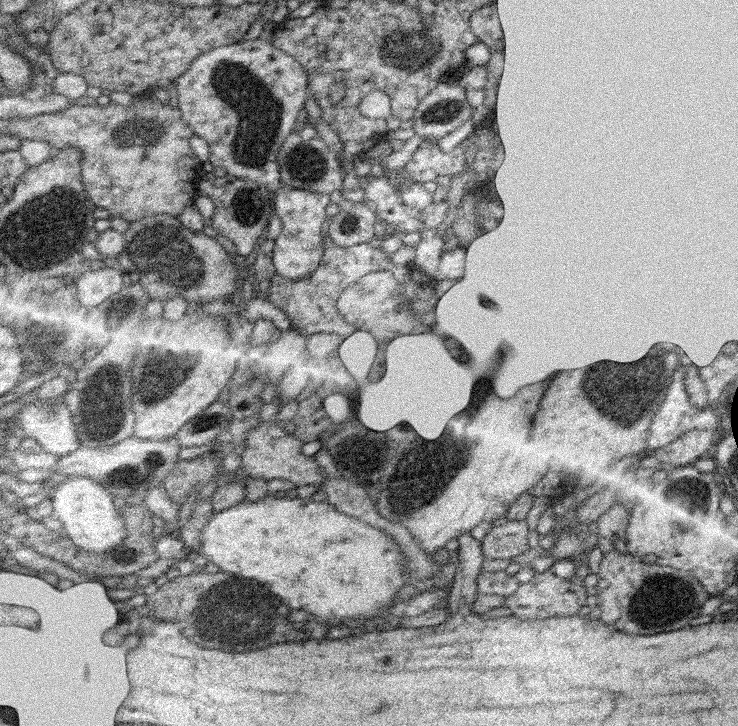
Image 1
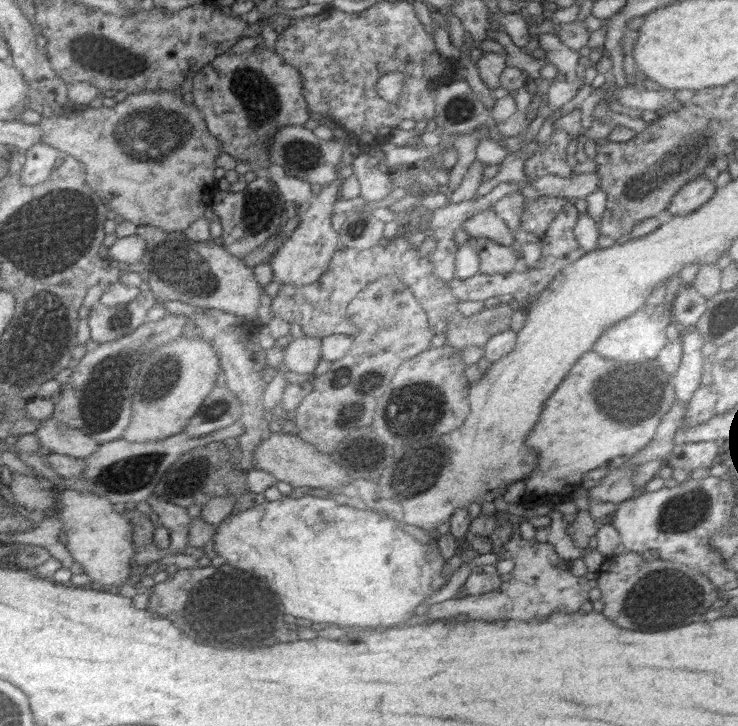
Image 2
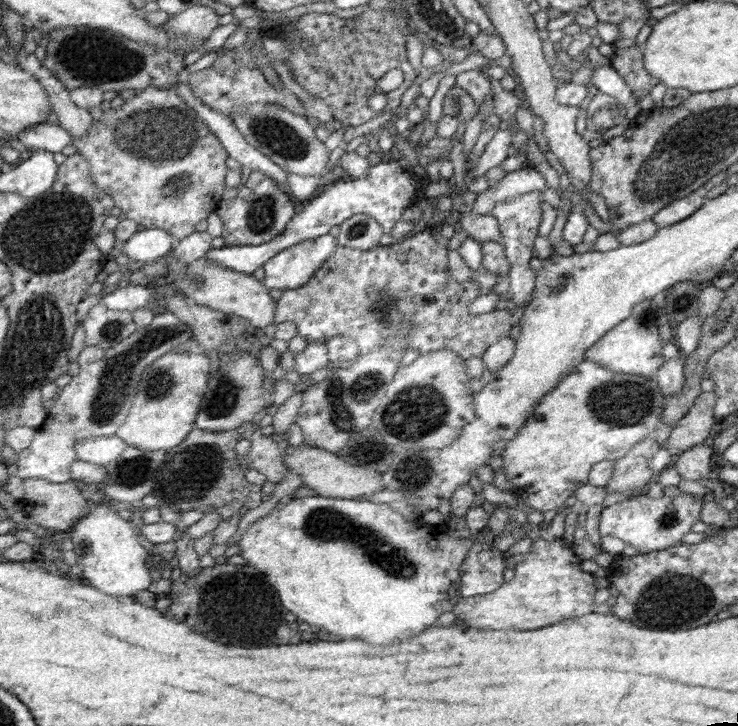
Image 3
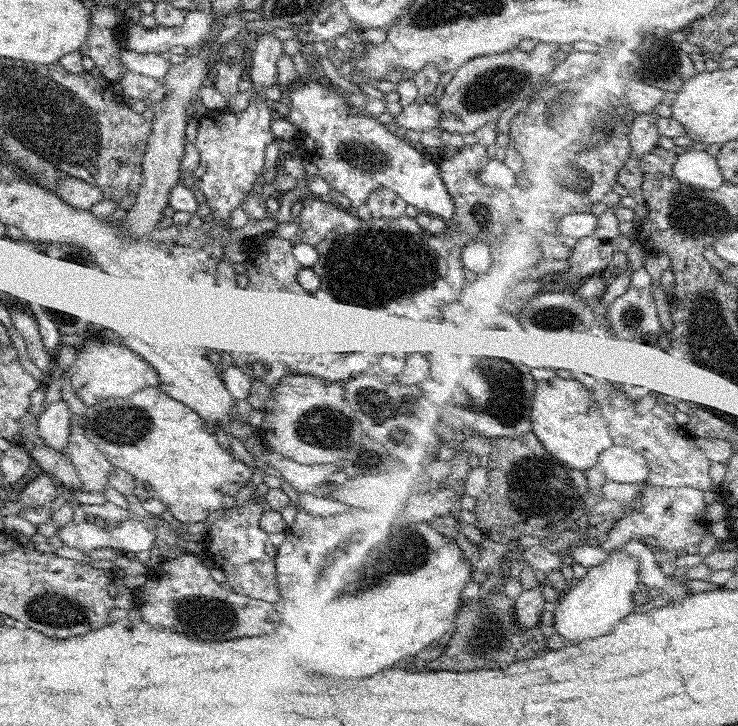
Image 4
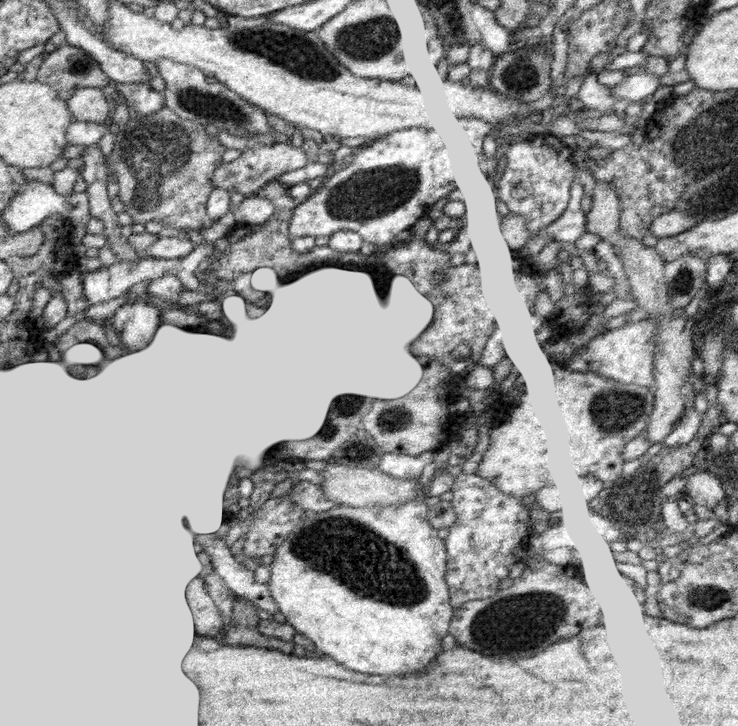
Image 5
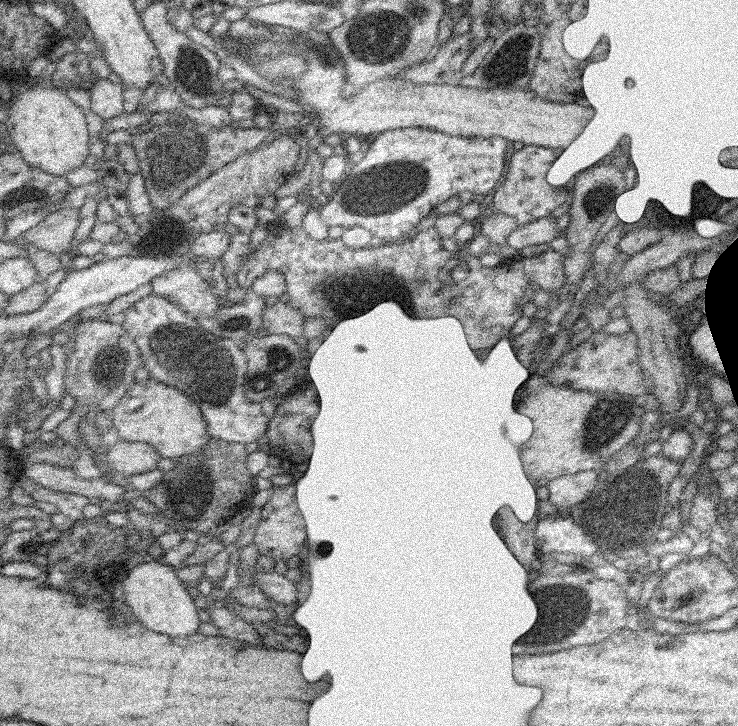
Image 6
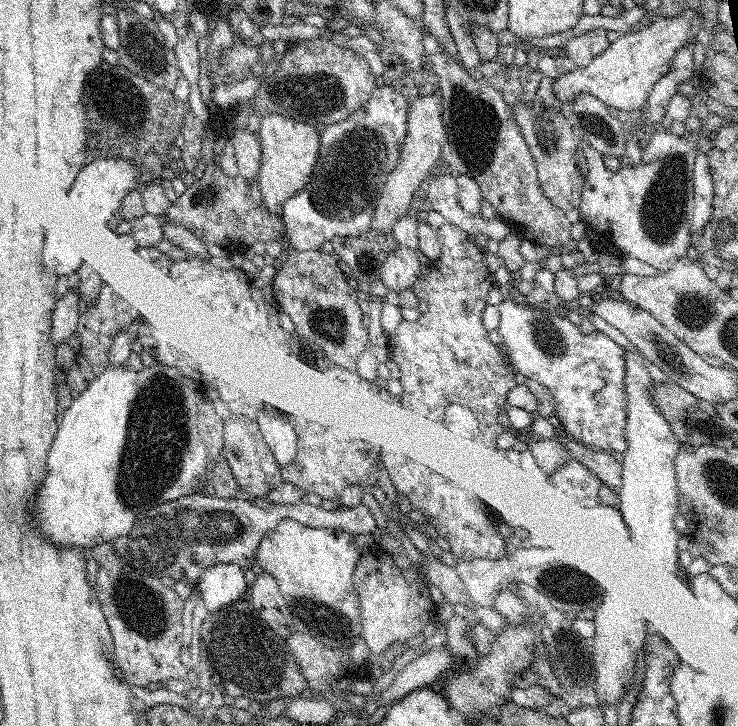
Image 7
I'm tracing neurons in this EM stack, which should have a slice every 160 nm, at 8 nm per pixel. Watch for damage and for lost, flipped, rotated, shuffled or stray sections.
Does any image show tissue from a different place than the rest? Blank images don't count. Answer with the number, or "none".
none

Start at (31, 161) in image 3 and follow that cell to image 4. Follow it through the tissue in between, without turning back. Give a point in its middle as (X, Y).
(697, 169)

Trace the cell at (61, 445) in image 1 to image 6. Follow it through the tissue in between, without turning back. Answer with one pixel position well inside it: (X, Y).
(127, 459)

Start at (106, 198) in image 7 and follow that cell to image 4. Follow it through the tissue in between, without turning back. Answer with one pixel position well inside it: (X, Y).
(605, 594)

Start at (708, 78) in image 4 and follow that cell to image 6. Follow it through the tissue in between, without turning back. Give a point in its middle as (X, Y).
(51, 132)

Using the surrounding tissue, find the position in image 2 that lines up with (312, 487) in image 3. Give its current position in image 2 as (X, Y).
(312, 487)

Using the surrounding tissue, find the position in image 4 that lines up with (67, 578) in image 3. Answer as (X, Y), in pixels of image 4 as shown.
(662, 604)

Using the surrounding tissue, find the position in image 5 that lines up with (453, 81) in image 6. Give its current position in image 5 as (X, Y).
(462, 78)

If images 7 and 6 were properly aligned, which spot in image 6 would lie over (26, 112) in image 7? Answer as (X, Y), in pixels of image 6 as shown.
(78, 672)

